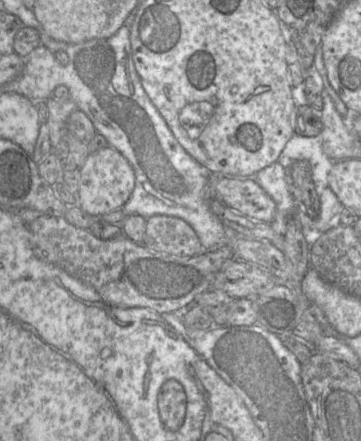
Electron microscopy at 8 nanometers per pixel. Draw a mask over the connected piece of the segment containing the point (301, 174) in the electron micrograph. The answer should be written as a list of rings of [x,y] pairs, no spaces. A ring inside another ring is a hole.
[[[296,160],[290,168],[292,179],[292,192],[298,208],[306,208],[311,218],[317,218],[320,214],[320,198],[316,192],[311,175],[311,165],[307,160]]]

